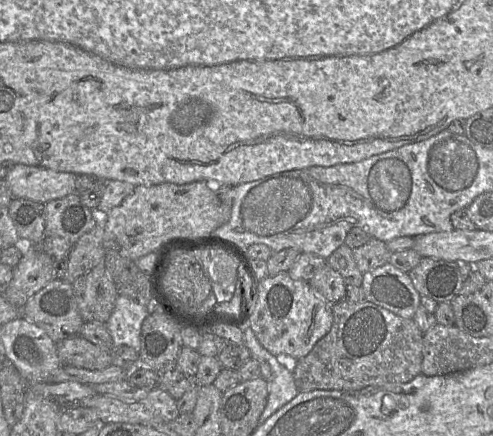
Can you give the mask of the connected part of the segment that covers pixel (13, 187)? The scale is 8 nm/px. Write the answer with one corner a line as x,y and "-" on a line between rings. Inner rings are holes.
16,164
4,180
14,198
24,198
45,204
75,193
77,176
71,172

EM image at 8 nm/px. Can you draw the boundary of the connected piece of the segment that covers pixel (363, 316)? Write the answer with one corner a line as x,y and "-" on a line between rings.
340,301
332,305
332,314
333,323
330,331
314,345
305,357
298,359
293,376
300,392
355,391
389,383
407,383
422,373
424,333
414,319
400,317
368,301

